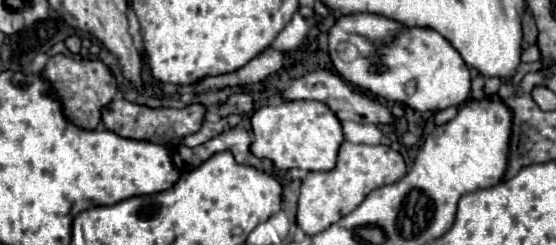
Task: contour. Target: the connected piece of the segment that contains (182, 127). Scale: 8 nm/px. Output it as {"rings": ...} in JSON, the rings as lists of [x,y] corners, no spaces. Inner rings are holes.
{"rings":[[[116,96],[110,106],[106,106],[102,110],[102,122],[108,130],[116,132],[122,138],[134,138],[134,140],[148,140],[154,144],[164,144],[168,142],[168,138],[176,136],[176,138],[186,138],[194,132],[198,132],[202,128],[206,116],[206,106],[204,104],[190,104],[186,108],[148,108],[148,106],[140,106],[140,104],[132,104],[128,100],[124,100],[122,96]]]}

